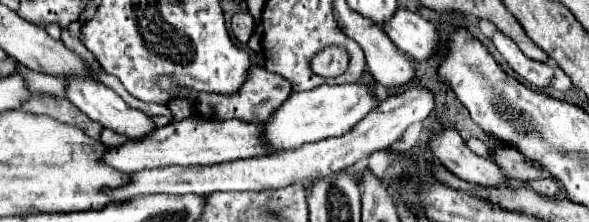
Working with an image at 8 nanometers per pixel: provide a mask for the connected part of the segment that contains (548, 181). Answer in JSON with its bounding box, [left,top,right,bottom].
[531,178,561,198]

